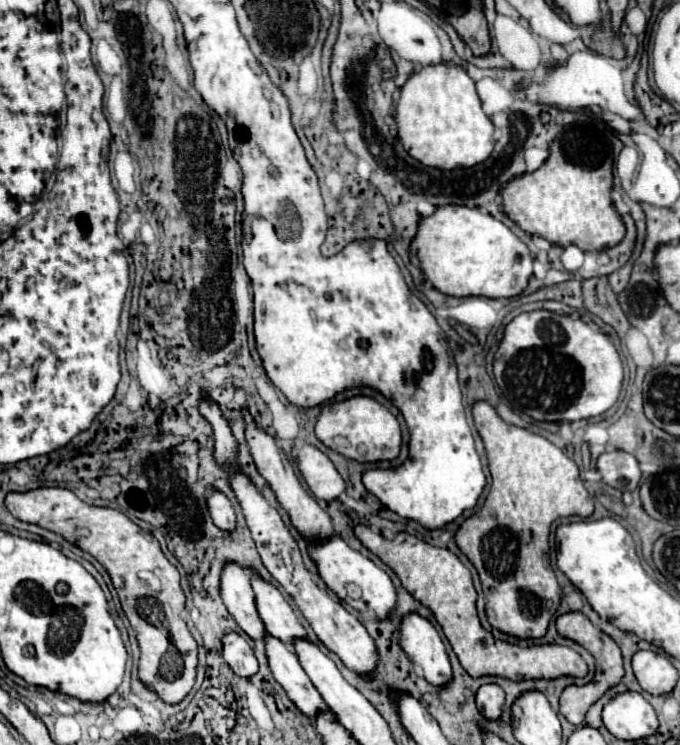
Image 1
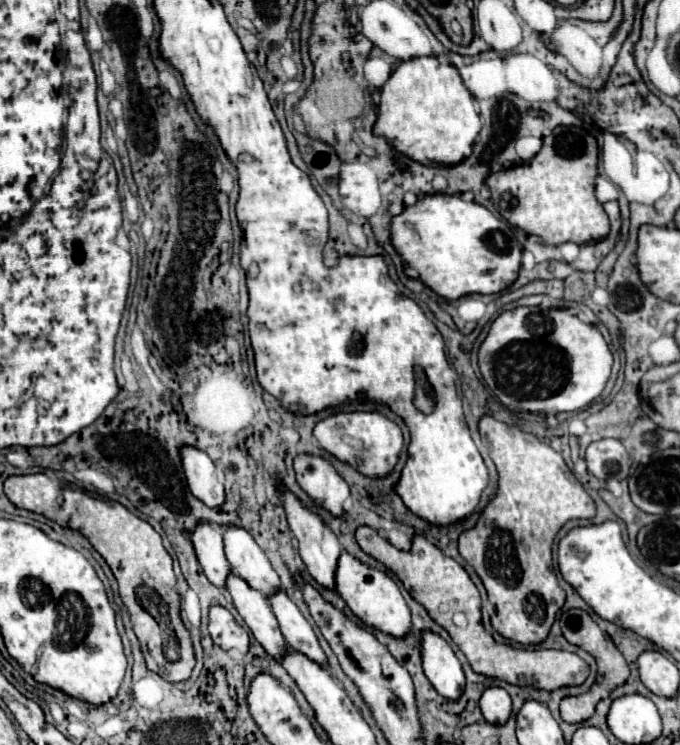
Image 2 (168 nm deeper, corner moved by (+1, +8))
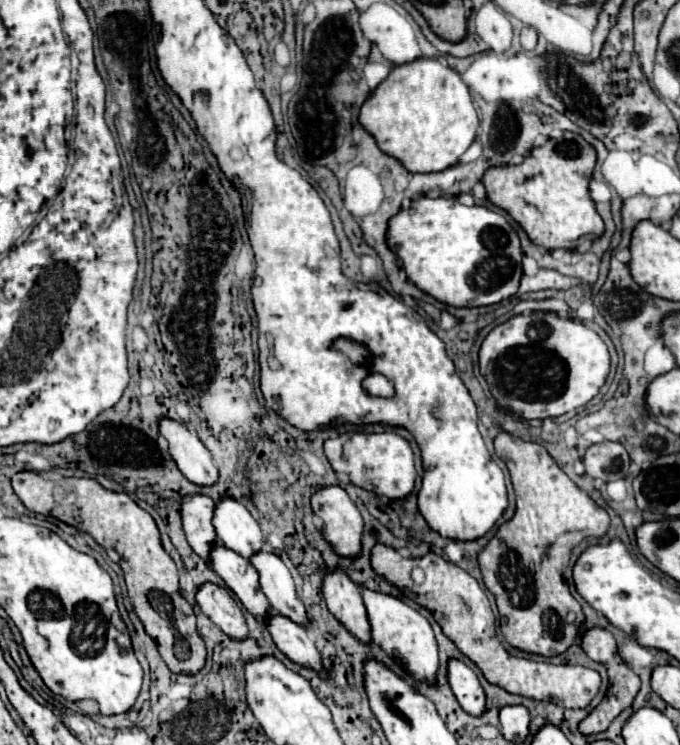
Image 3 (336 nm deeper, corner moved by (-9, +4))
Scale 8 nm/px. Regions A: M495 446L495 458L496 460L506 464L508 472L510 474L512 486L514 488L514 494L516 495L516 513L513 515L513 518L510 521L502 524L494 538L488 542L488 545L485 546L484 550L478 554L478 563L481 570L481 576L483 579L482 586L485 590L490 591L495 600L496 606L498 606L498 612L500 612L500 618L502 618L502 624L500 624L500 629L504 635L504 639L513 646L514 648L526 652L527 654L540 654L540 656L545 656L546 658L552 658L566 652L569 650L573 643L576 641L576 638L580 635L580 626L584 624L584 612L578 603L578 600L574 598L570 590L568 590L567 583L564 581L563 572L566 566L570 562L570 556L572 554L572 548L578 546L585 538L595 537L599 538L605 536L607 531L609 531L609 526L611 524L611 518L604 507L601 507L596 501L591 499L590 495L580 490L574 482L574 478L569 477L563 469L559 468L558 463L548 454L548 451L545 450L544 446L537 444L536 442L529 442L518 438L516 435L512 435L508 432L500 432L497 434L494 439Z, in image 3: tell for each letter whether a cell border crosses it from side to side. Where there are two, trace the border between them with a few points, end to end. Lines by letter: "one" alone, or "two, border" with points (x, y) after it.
A: one

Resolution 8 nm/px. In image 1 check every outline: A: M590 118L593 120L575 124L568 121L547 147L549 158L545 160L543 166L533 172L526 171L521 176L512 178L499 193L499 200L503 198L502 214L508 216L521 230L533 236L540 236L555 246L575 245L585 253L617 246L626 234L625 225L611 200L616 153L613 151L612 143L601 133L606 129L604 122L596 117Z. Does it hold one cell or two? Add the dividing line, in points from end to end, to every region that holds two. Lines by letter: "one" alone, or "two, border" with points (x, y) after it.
A: one

